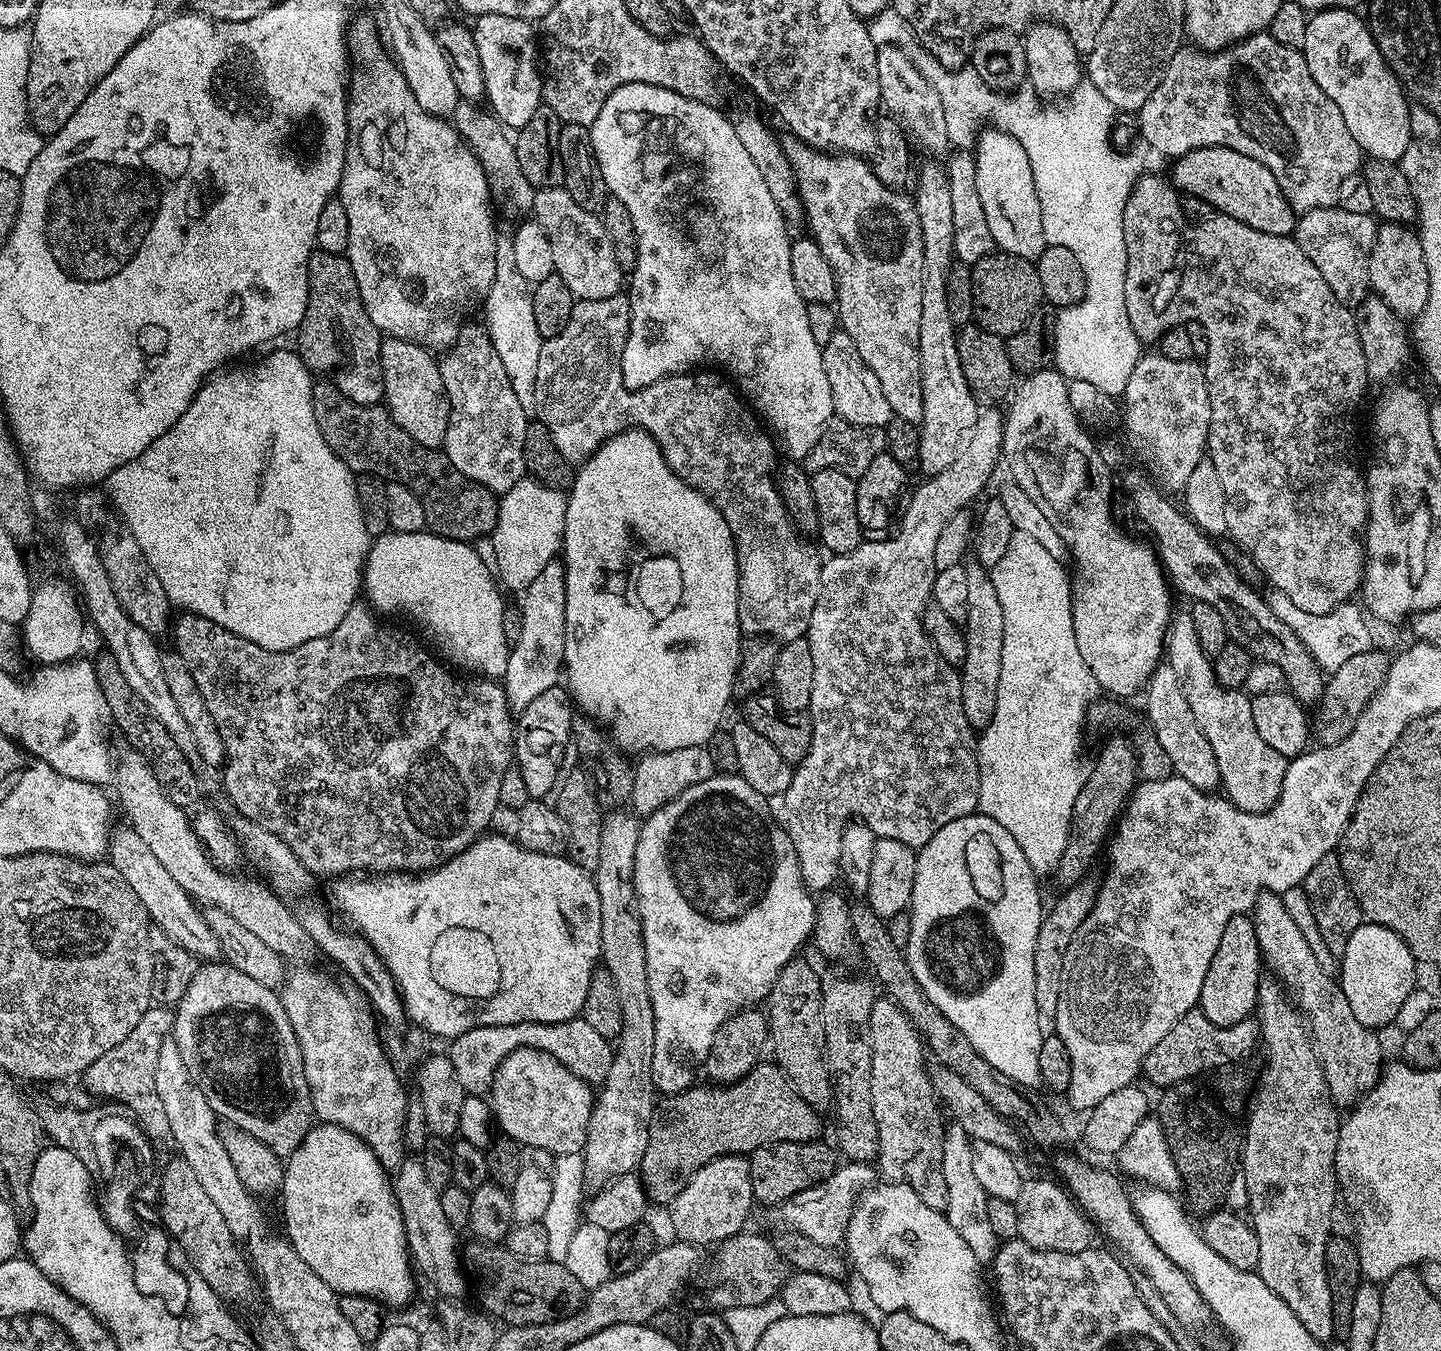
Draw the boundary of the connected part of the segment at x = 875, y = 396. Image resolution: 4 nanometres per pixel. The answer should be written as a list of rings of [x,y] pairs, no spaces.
[[[837,330],[830,338],[830,342],[822,348],[822,362],[826,366],[826,378],[830,378],[835,415],[854,426],[887,429],[894,418],[890,410],[890,402],[886,402],[886,394],[882,394],[882,386],[878,386],[878,377],[875,376],[874,370],[870,370],[870,366],[862,362],[862,354],[858,354],[850,334]]]

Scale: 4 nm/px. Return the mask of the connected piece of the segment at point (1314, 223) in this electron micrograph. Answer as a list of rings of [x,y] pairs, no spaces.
[[[1315,208],[1303,213],[1297,219],[1294,239],[1314,262],[1314,266],[1326,278],[1326,286],[1334,290],[1334,298],[1349,306],[1361,304],[1369,295],[1368,263],[1370,254],[1376,245],[1378,220],[1372,214],[1350,214],[1350,210],[1341,208]]]

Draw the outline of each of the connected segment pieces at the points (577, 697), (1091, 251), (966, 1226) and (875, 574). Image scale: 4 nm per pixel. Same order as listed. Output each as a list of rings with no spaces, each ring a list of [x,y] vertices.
[[[630,428],[600,445],[589,460],[579,465],[567,493],[565,528],[562,543],[562,563],[566,570],[566,638],[564,639],[564,667],[566,687],[575,707],[610,730],[614,743],[625,753],[643,754],[682,750],[686,746],[707,745],[714,733],[721,731],[724,711],[734,700],[736,671],[740,665],[742,633],[738,622],[738,558],[736,543],[726,526],[726,518],[666,462],[660,447],[649,432]]]
[[[923,50],[913,51],[911,58],[912,61],[916,63],[916,68],[922,74],[922,78],[926,78],[926,82],[930,82],[930,86],[934,86],[938,98],[942,98],[942,111],[946,114],[946,134],[953,145],[964,146],[966,145],[964,143],[966,143],[968,139],[969,143],[969,141],[973,139],[974,133],[981,126],[995,126],[1002,132],[1008,132],[1009,135],[1016,139],[1022,146],[1022,150],[1026,150],[1026,158],[1030,158],[1030,170],[1034,174],[1034,186],[1038,194],[1038,202],[1042,206],[1042,230],[1044,231],[1045,245],[1057,244],[1058,246],[1066,246],[1066,250],[1070,250],[1070,254],[1074,254],[1074,258],[1078,262],[1078,266],[1084,275],[1085,283],[1084,297],[1081,298],[1077,304],[1071,304],[1068,308],[1059,309],[1059,312],[1064,316],[1064,324],[1056,324],[1060,328],[1060,330],[1058,330],[1058,336],[1060,336],[1060,344],[1062,344],[1062,348],[1064,348],[1064,354],[1074,354],[1074,356],[1068,358],[1068,360],[1062,360],[1062,362],[1054,362],[1054,364],[1064,364],[1063,370],[1066,370],[1066,378],[1070,374],[1074,362],[1076,362],[1076,366],[1078,366],[1078,372],[1084,372],[1084,370],[1086,370],[1086,372],[1129,372],[1130,374],[1134,374],[1134,366],[1140,361],[1142,355],[1142,349],[1140,349],[1142,348],[1142,342],[1134,334],[1134,330],[1130,326],[1130,318],[1126,314],[1126,242],[1122,234],[1122,210],[1124,209],[1126,198],[1132,193],[1132,185],[1140,179],[1145,168],[1142,153],[1115,152],[1115,150],[1112,149],[1112,140],[1108,135],[1112,132],[1112,119],[1118,116],[1118,109],[1110,102],[1106,102],[1106,98],[1102,98],[1102,94],[1098,94],[1098,90],[1094,85],[1087,82],[1077,84],[1076,87],[1059,102],[1045,103],[1048,105],[1043,108],[1043,106],[1040,105],[1043,103],[1041,103],[1031,87],[1020,86],[1016,88],[1015,91],[1009,92],[996,91],[988,86],[971,66],[953,70],[942,66],[929,52]]]
[[[949,1123],[944,1129],[944,1149],[942,1150],[942,1175],[946,1177],[946,1198],[948,1204],[942,1209],[948,1217],[950,1226],[958,1230],[958,1238],[963,1238],[974,1258],[978,1258],[981,1266],[991,1265],[996,1256],[998,1239],[990,1226],[987,1204],[990,1199],[986,1190],[982,1190],[982,1182],[974,1178],[974,1160],[972,1158],[973,1141],[962,1130],[962,1126]]]
[[[984,410],[977,415],[974,426],[962,434],[962,440],[958,442],[958,452],[950,462],[950,466],[942,469],[938,475],[925,479],[924,485],[913,491],[907,497],[902,508],[902,515],[898,520],[898,531],[882,540],[870,540],[861,542],[854,550],[850,550],[841,556],[829,555],[820,566],[820,589],[818,590],[818,602],[814,602],[814,614],[810,614],[810,626],[807,639],[810,641],[810,654],[814,658],[814,690],[810,694],[808,708],[810,723],[812,726],[812,745],[801,764],[795,765],[792,781],[786,790],[767,797],[770,806],[770,814],[782,830],[790,838],[794,850],[798,854],[798,862],[802,870],[804,884],[809,890],[828,890],[838,880],[840,871],[840,847],[842,846],[842,834],[846,825],[853,818],[859,818],[865,826],[881,840],[897,840],[913,850],[923,848],[926,842],[946,822],[954,822],[963,816],[971,816],[977,811],[980,799],[980,767],[976,761],[976,749],[974,747],[974,729],[966,718],[966,710],[962,710],[962,686],[960,685],[960,673],[953,665],[948,664],[938,654],[938,650],[932,644],[932,638],[924,629],[924,609],[932,600],[932,587],[938,569],[934,566],[934,546],[946,527],[946,522],[954,518],[954,514],[965,511],[968,503],[983,490],[992,476],[992,471],[1002,460],[1004,447],[1004,416],[996,413],[996,410]]]

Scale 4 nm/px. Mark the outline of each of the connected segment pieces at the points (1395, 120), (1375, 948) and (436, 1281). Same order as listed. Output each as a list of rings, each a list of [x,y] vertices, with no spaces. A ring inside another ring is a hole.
[[[1323,8],[1309,15],[1302,49],[1306,66],[1310,66],[1310,74],[1314,74],[1314,82],[1322,86],[1326,98],[1342,110],[1361,153],[1373,160],[1399,162],[1406,154],[1406,142],[1410,142],[1410,100],[1382,58],[1365,17],[1358,13],[1350,8]]]
[[[1361,922],[1358,930],[1350,934],[1350,942],[1346,942],[1346,950],[1338,960],[1338,983],[1342,994],[1346,994],[1346,1002],[1350,1002],[1350,1010],[1354,1010],[1354,1018],[1373,1030],[1380,1030],[1383,1024],[1391,1025],[1406,996],[1417,987],[1416,968],[1417,960],[1394,930]]]
[[[406,1158],[401,1162],[394,1172],[392,1191],[396,1193],[398,1210],[402,1214],[408,1238],[408,1250],[419,1275],[421,1272],[422,1275],[428,1276],[429,1282],[441,1292],[441,1297],[463,1297],[462,1294],[467,1288],[469,1291],[470,1284],[462,1267],[462,1252],[458,1244],[456,1248],[458,1232],[450,1226],[450,1222],[446,1222],[446,1214],[442,1211],[440,1201],[441,1189],[430,1186],[430,1178],[426,1178],[426,1170],[420,1159]]]

